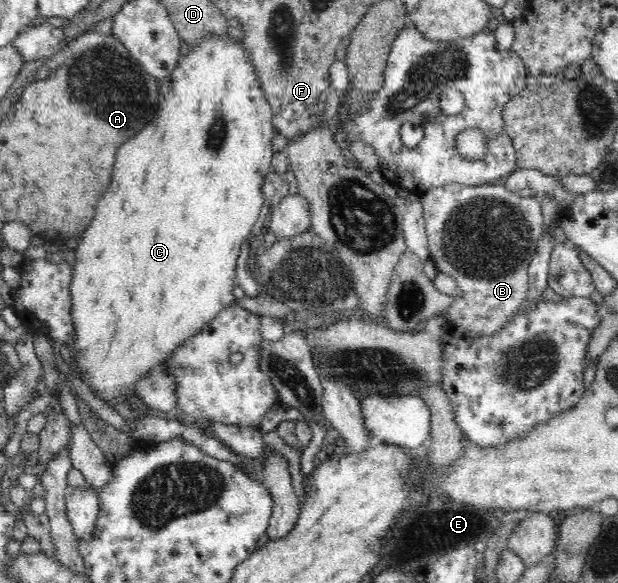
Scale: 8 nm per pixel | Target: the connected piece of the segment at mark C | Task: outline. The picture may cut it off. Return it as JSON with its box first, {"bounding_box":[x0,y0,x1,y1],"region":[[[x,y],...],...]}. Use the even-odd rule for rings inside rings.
{"bounding_box":[69,36,274,408],"region":[[[205,36],[200,48],[194,52],[192,50],[187,57],[182,57],[177,68],[161,83],[163,83],[161,85],[163,99],[159,103],[159,111],[153,123],[149,123],[145,131],[135,135],[131,141],[125,143],[125,147],[117,151],[117,163],[115,163],[109,191],[99,199],[97,213],[74,249],[75,259],[69,285],[71,320],[73,320],[73,334],[75,334],[75,341],[72,344],[77,349],[72,361],[73,369],[79,373],[81,380],[91,389],[91,392],[111,408],[114,405],[110,404],[129,405],[128,397],[139,397],[136,383],[148,376],[155,366],[166,363],[185,340],[197,335],[205,324],[215,319],[221,310],[229,307],[236,300],[233,296],[233,287],[236,286],[236,261],[240,254],[240,247],[245,239],[250,237],[249,233],[263,207],[261,185],[271,166],[271,157],[274,152],[271,146],[274,129],[273,112],[265,98],[265,92],[259,88],[253,65],[239,43],[234,43],[228,38],[221,38],[221,36]]]}

